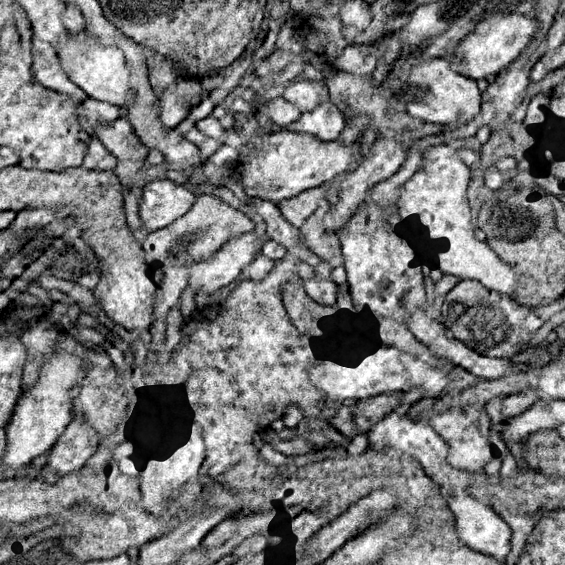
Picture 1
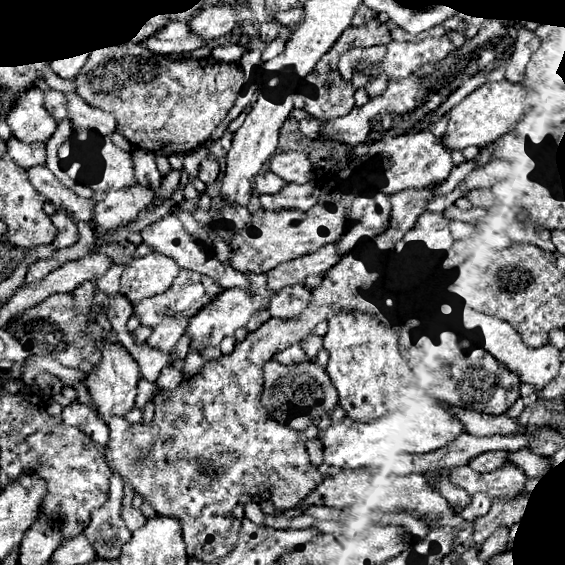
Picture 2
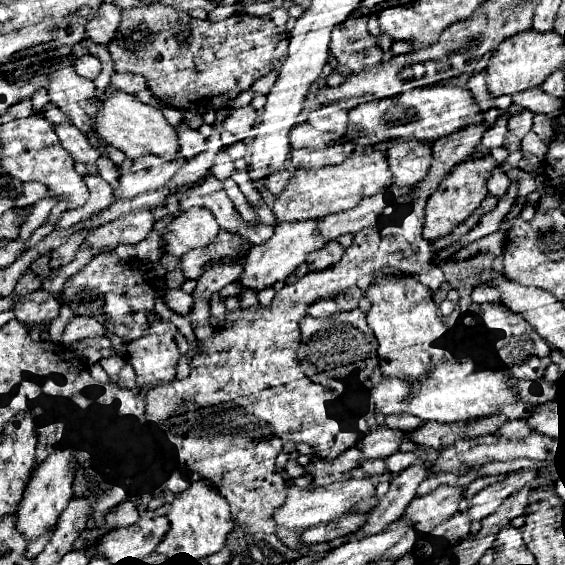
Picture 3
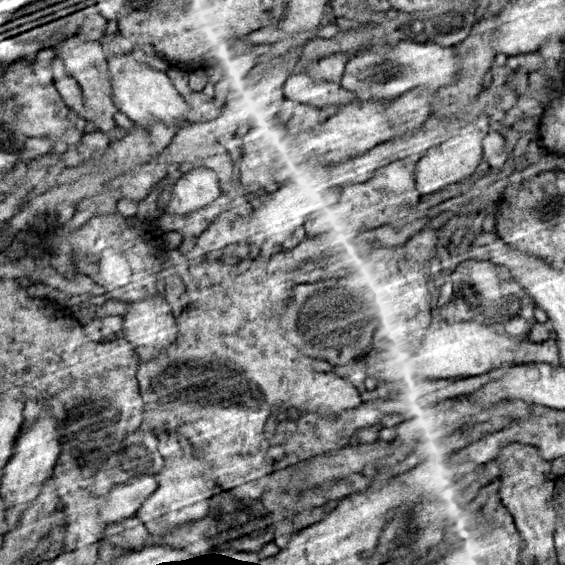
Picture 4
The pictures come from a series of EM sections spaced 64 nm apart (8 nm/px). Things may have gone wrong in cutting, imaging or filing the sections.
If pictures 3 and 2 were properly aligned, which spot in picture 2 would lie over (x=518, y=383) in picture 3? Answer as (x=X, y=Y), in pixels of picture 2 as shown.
(x=482, y=418)

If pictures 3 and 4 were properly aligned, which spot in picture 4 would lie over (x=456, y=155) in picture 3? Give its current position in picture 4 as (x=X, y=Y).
(x=451, y=113)

